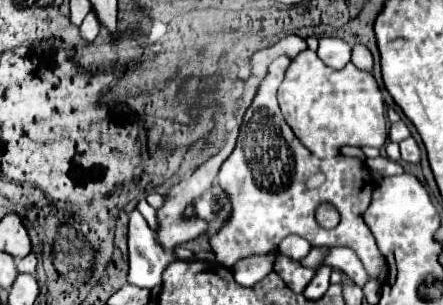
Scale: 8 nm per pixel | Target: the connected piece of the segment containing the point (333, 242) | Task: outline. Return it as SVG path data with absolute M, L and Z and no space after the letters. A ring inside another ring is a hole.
M279 57L271 63L267 77L259 85L257 97L245 113L237 147L221 165L217 181L231 203L231 217L213 237L209 237L209 245L217 255L219 265L233 267L243 257L277 249L287 235L295 233L313 247L351 247L363 261L369 277L375 279L385 261L373 233L363 221L363 213L369 207L375 189L375 179L365 161L357 157L313 157L309 149L301 145L293 129L285 125L277 105L277 89L285 77L287 65L287 57ZM323 203L333 205L341 215L339 225L331 231L319 227L315 219L315 211Z

